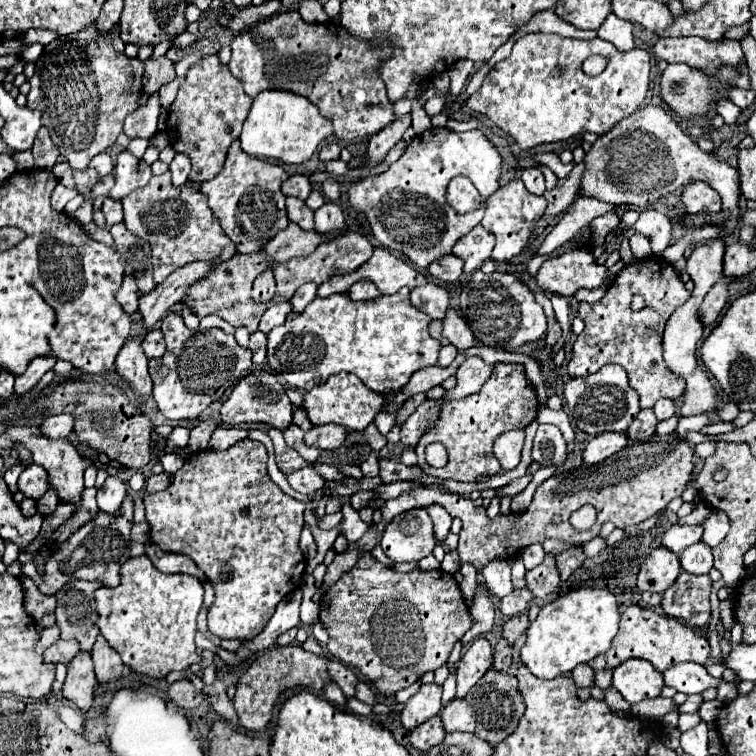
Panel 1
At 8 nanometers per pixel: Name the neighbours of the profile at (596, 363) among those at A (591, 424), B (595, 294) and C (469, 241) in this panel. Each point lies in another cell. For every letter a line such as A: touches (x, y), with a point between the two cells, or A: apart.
A: touches (626, 376)
B: touches (598, 299)
C: apart

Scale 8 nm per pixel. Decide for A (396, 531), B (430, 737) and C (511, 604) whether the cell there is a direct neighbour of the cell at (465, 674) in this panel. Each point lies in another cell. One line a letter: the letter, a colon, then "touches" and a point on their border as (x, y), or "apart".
A: apart
B: apart
C: apart

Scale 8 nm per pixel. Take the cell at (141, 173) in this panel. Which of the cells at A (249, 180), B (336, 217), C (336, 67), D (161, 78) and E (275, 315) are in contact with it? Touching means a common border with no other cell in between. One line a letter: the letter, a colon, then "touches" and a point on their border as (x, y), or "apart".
A: apart
B: apart
C: apart
D: apart
E: apart

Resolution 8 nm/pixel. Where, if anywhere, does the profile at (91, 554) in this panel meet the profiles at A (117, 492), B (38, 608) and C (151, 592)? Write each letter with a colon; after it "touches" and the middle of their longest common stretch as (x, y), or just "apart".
A: touches (119, 508)
B: touches (44, 593)
C: touches (119, 575)

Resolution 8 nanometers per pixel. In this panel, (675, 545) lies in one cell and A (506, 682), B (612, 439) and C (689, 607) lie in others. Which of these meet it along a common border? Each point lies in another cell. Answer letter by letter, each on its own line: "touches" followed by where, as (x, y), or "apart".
A: apart
B: apart
C: apart

